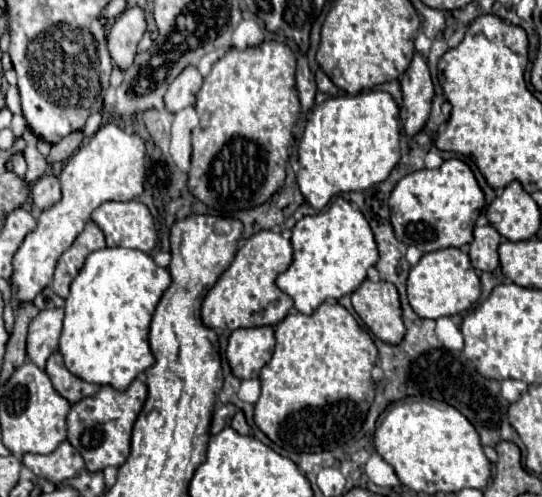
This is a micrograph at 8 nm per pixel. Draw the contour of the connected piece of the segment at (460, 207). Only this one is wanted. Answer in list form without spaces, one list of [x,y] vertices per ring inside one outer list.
[[[450,158],[436,170],[418,170],[404,176],[392,190],[388,204],[396,238],[408,246],[414,244],[422,252],[434,252],[470,244],[474,224],[486,200],[470,166],[458,158]]]

